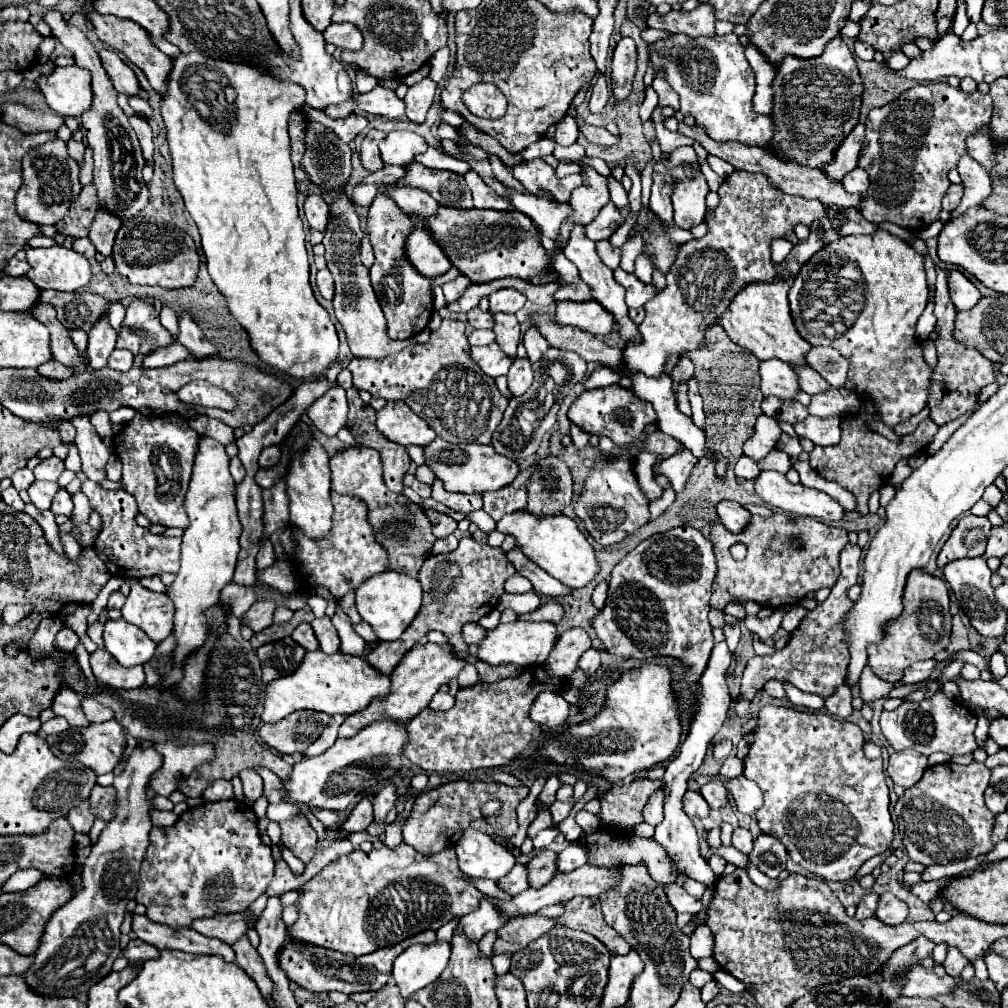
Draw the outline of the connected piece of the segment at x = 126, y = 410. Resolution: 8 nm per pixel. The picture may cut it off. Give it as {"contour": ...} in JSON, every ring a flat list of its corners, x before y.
{"contour":[[119,407,117,411,111,413,111,421,113,423,129,423,139,411,135,411,133,407]]}

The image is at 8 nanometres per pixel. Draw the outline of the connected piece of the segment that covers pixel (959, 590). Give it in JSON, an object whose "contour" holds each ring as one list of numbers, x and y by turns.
{"contour":[[983,557,975,559,955,559,943,567,945,581,951,585,961,609,969,617,971,625,983,635,983,637,1003,637,1007,627,1007,613,1003,607,995,605,993,587,991,587,991,569,987,567]]}

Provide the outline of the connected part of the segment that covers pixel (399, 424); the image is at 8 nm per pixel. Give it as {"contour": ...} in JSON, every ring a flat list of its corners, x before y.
{"contour":[[389,401,377,411,377,429,391,441,407,445,429,445,437,435,435,431,403,401]]}

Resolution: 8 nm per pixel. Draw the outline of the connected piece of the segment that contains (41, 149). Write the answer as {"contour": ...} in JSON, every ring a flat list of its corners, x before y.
{"contour":[[57,139,33,149,27,159,23,159,23,187,15,199,17,213,39,225,55,225,61,221,83,189,79,183,79,169,79,163,67,153,67,141]]}

